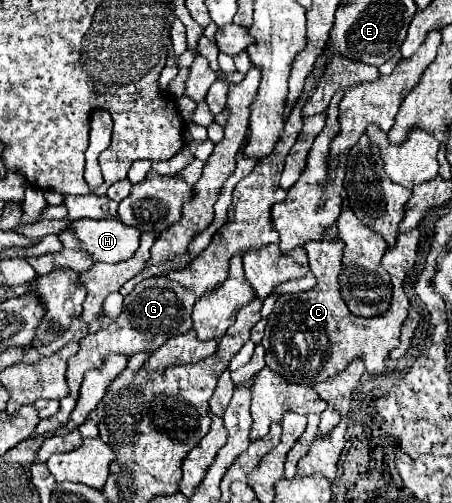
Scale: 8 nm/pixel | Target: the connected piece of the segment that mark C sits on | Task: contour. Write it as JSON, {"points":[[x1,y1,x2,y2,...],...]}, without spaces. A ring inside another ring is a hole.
{"points":[[412,230,400,234,396,244,386,250,382,258,382,266,392,276,392,300,390,308,372,318,354,316,346,302,340,296,338,274,342,268,342,248,344,244,338,238,320,238,304,244,308,252,310,270,318,278,316,288,300,294,284,294,278,296,274,310,268,316,268,328,262,338,262,346,266,348,266,366,274,372,280,372,292,384,312,384,324,382,332,378,336,372,344,370,354,356,362,356,366,370,374,376,386,372,386,358,392,348,400,342,400,328,408,316,408,298,402,290,402,280,413,267,418,250,420,232]]}

